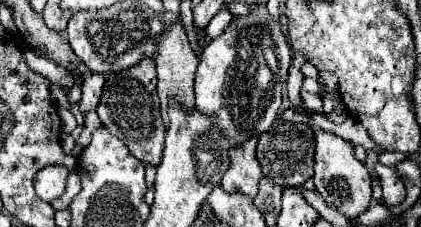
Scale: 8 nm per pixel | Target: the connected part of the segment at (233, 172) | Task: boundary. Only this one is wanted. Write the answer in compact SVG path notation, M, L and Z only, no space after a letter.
M249 138L249 142L241 142L231 148L231 166L221 180L221 186L227 192L243 192L249 198L255 198L257 184L263 176L255 158L255 146L257 138Z

